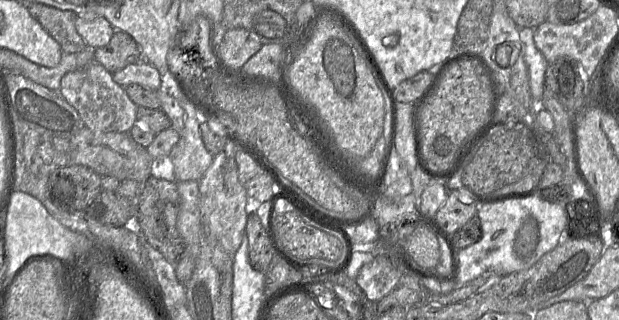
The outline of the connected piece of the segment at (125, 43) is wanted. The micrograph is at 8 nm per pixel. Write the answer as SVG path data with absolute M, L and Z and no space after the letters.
M115 30L106 46L95 48L93 61L113 73L130 64L140 62L142 51L136 41L127 33Z

